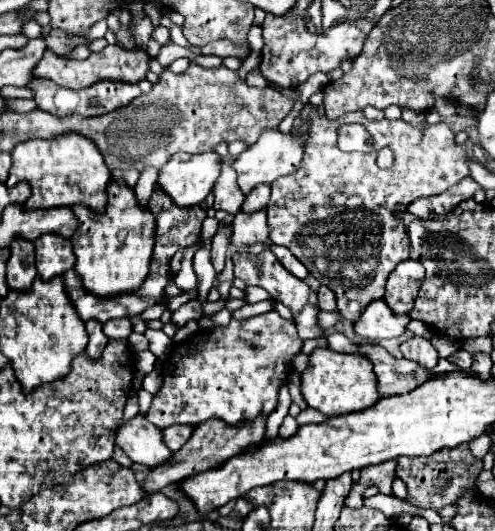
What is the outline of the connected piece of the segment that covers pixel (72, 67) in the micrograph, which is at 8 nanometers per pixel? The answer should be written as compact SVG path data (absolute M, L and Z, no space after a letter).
M120 44L106 46L102 52L90 54L90 58L86 58L86 60L68 60L68 58L56 56L54 52L46 50L42 60L34 68L34 76L48 78L48 80L56 82L58 86L64 86L64 88L70 88L70 90L82 90L82 88L88 88L88 86L92 86L96 82L102 82L102 80L138 84L140 80L146 78L146 72L150 70L148 68L148 60L150 60L150 56L148 56L146 50L142 50L142 48L126 50Z

